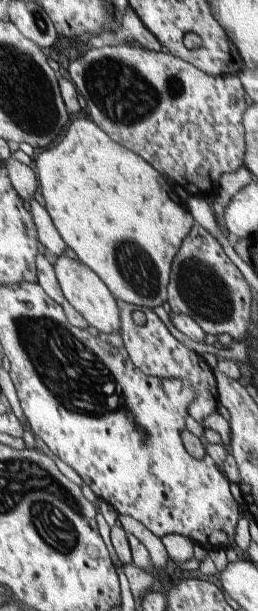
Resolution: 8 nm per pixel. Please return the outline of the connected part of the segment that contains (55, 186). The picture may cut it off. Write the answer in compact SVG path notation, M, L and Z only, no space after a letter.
M84 118L71 121L65 137L62 137L57 145L51 145L37 155L35 167L37 167L38 184L45 199L46 210L59 235L65 240L68 247L75 251L79 260L88 265L105 282L114 297L117 300L148 308L162 306L165 301L168 301L168 285L173 258L181 247L182 241L189 235L195 221L185 204L171 192L171 187L166 183L167 179L140 155L113 141L93 120Z

